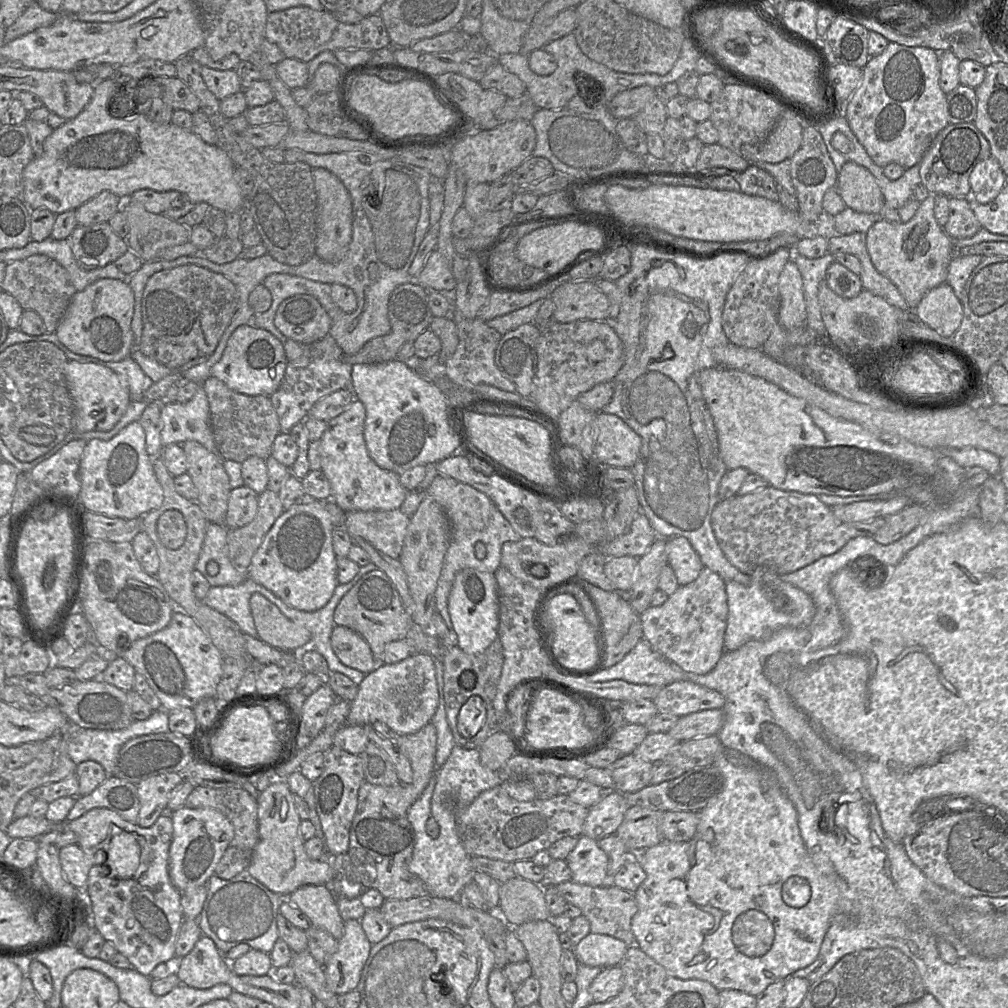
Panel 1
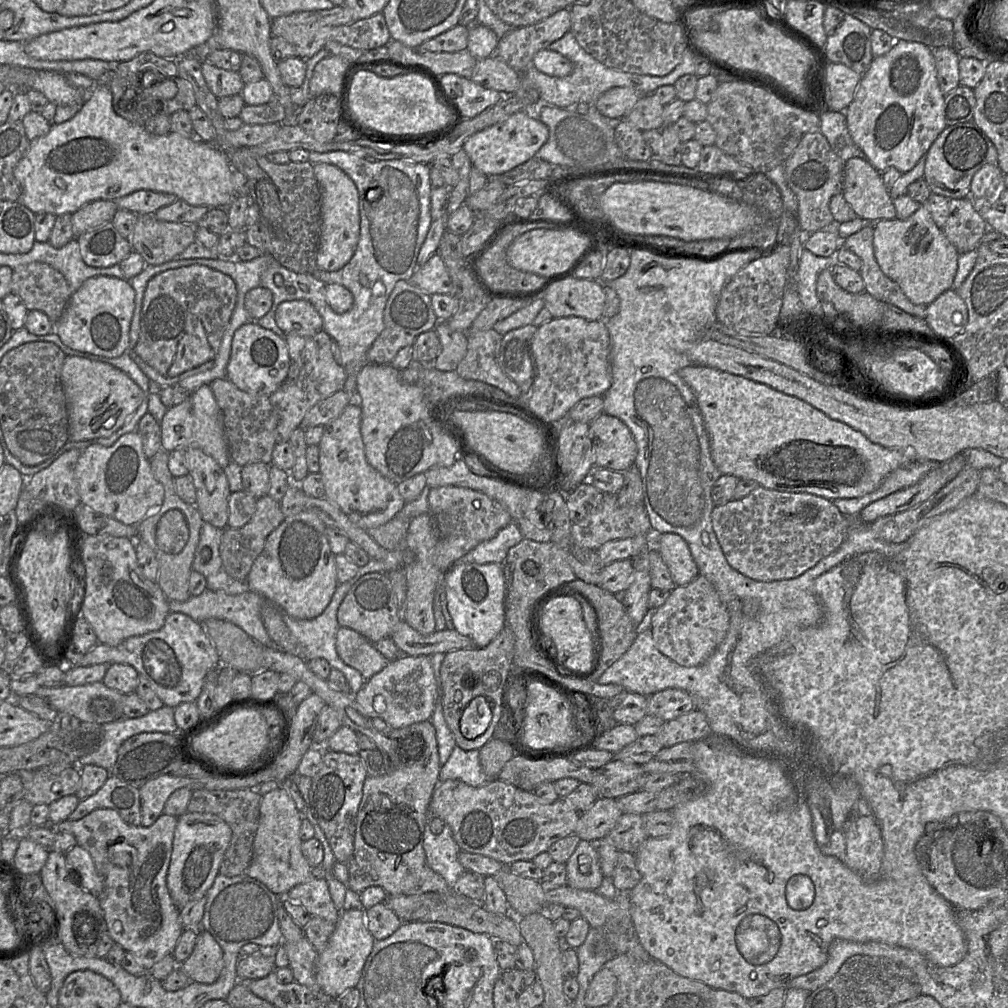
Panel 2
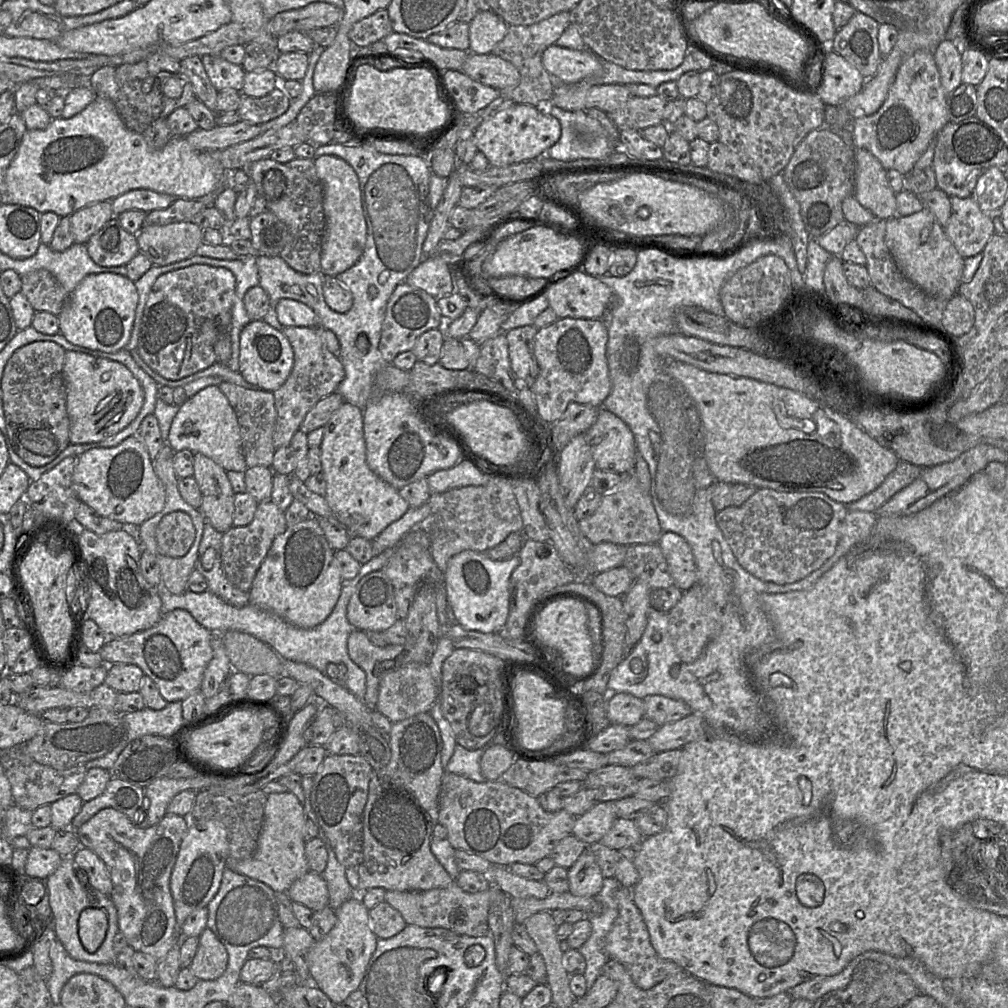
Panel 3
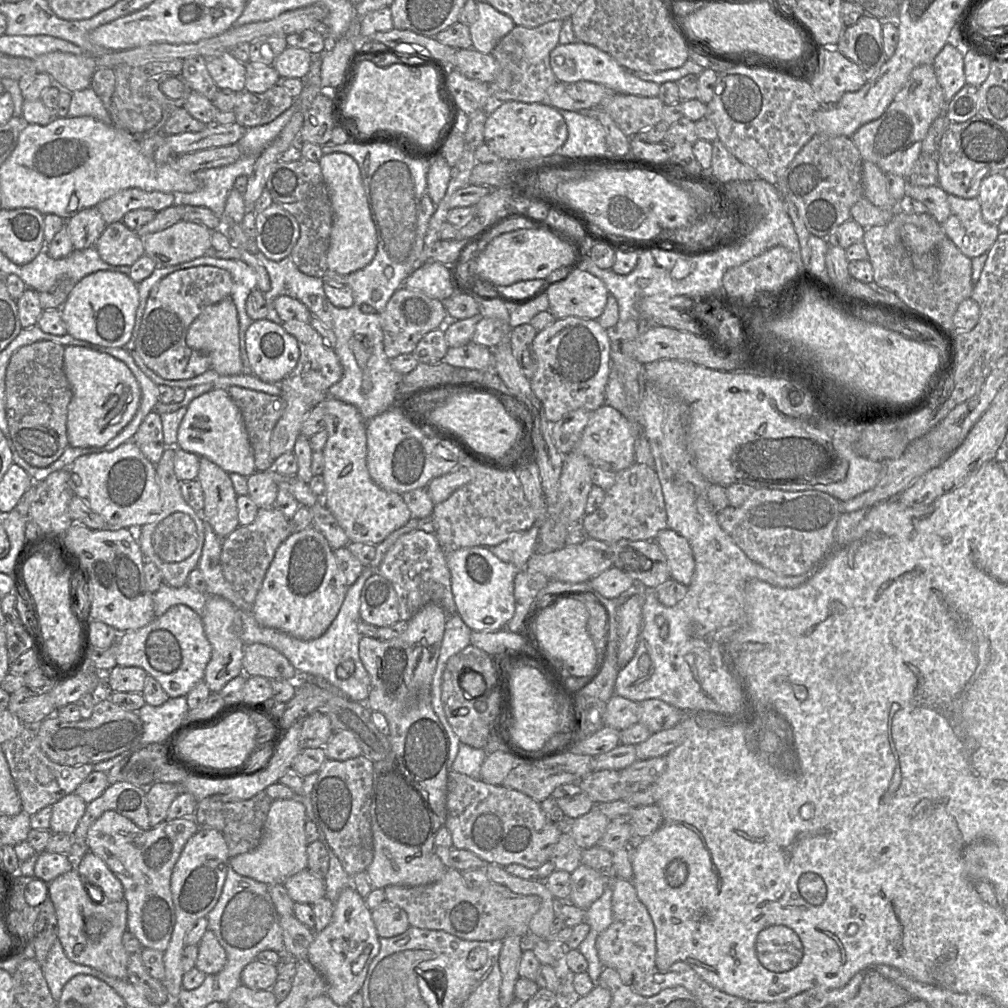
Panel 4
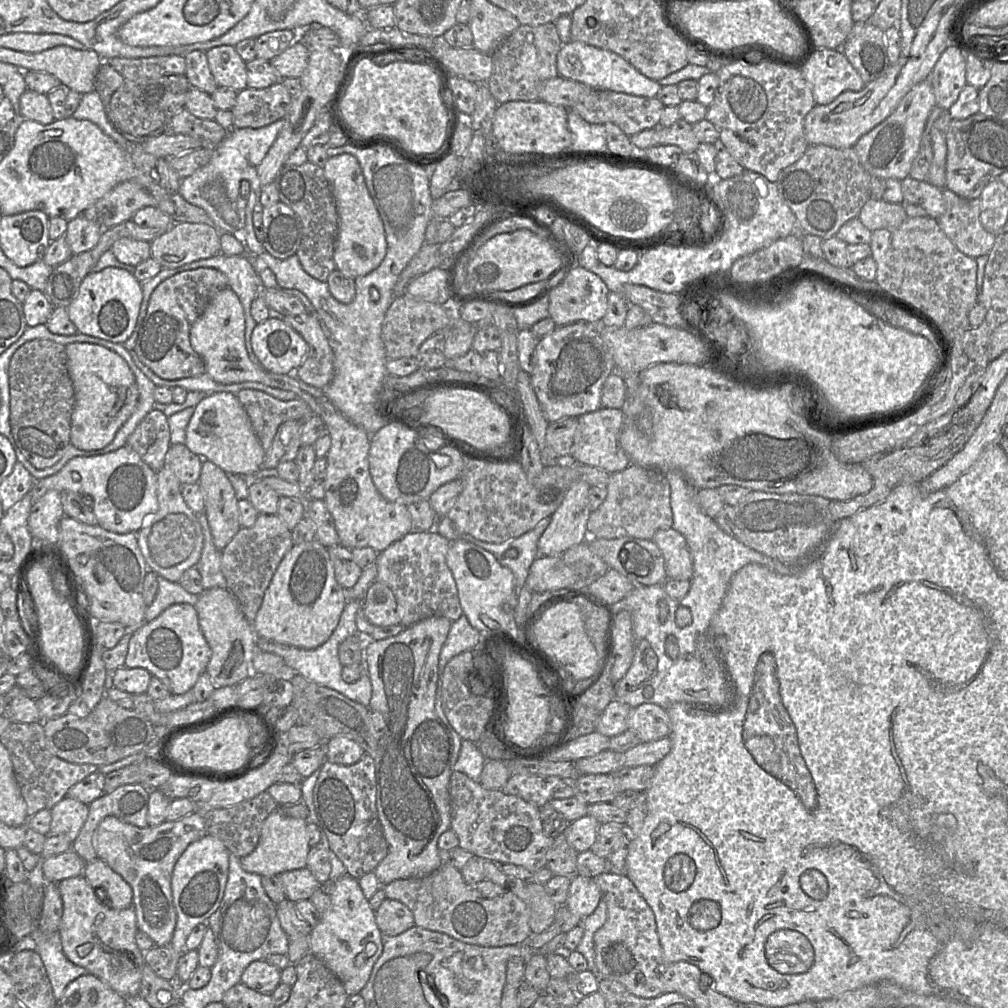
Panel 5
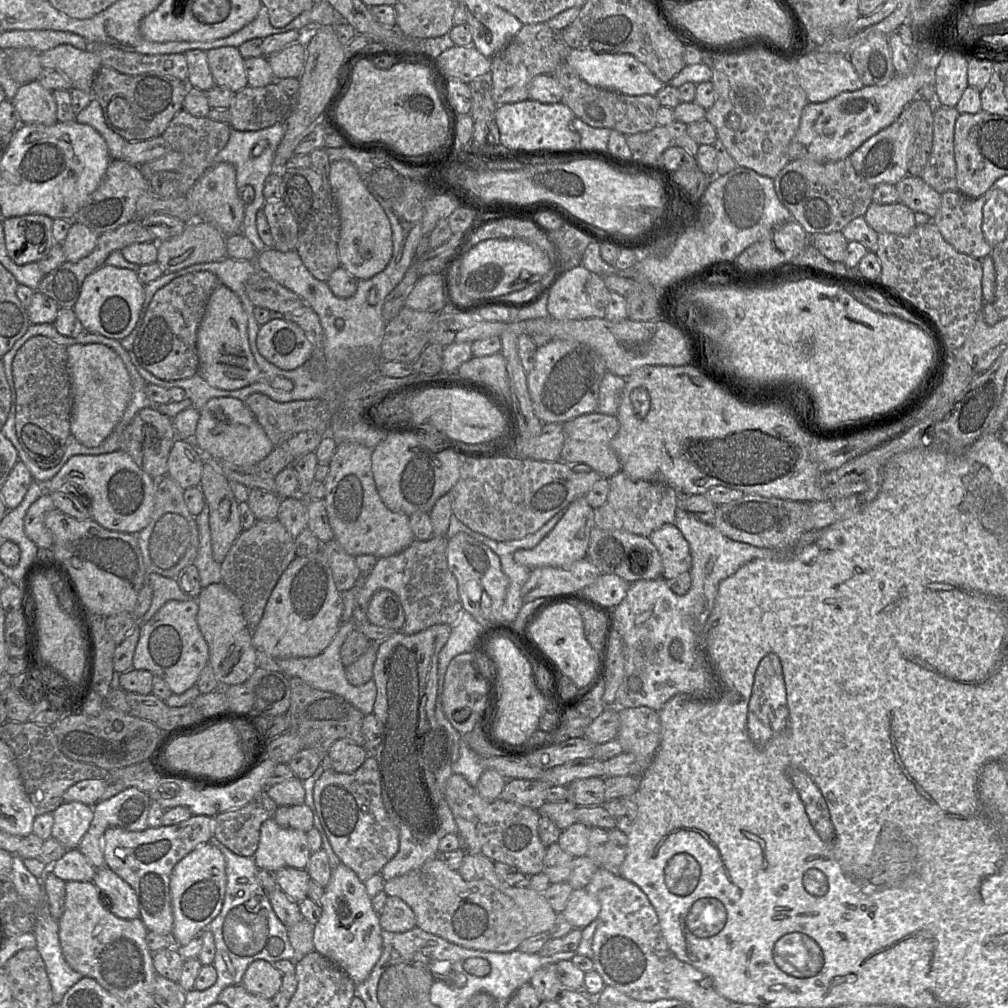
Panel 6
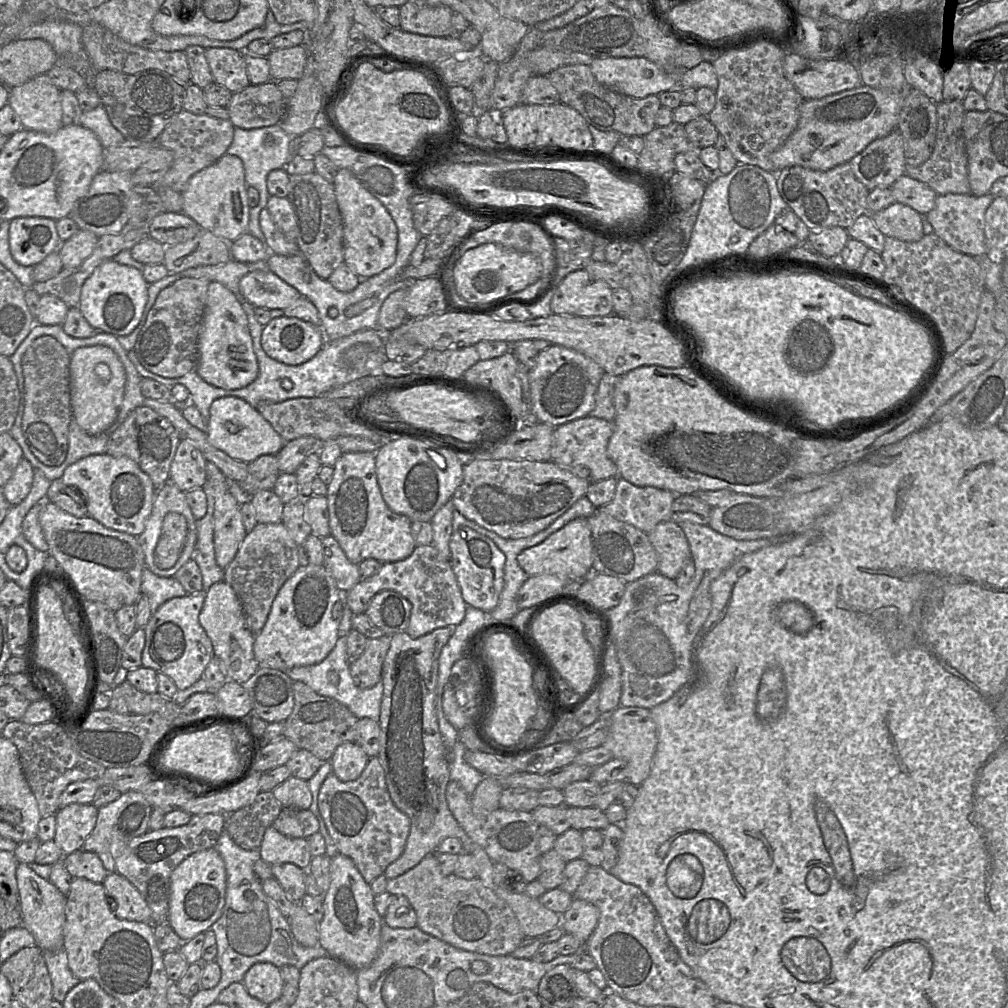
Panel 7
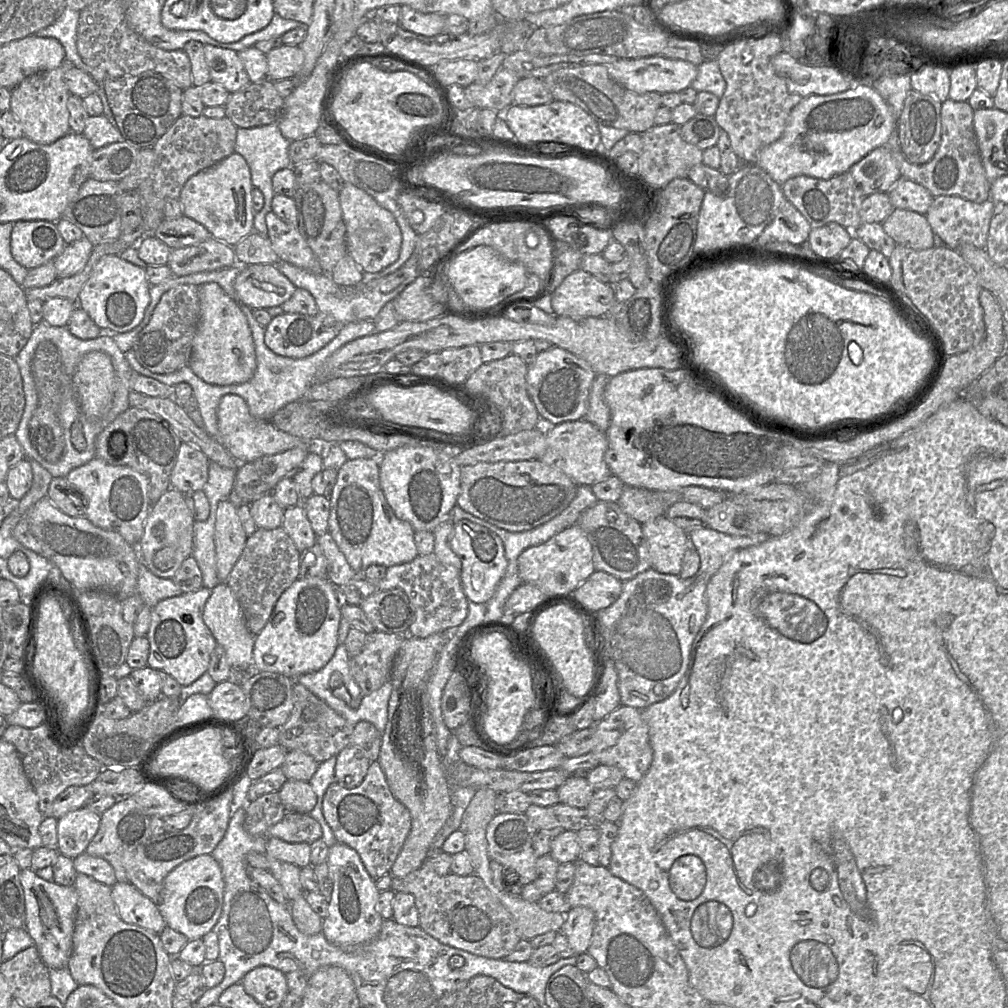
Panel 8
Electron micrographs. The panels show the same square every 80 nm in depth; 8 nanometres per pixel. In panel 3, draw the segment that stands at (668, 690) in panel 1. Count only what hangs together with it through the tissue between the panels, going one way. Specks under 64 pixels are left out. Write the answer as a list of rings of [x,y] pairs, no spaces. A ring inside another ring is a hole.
[[[650,695],[643,699],[644,717],[655,722],[659,727],[678,721],[690,713],[690,707],[681,700],[661,695]]]

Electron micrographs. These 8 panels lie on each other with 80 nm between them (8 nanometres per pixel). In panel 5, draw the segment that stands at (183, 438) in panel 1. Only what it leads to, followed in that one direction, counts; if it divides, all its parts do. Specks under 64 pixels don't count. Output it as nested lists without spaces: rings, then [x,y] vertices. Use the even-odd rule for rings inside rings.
[[[215,392],[195,406],[186,428],[185,445],[193,453],[220,467],[227,474],[249,476],[263,467],[265,451],[252,427],[249,416],[235,394]]]

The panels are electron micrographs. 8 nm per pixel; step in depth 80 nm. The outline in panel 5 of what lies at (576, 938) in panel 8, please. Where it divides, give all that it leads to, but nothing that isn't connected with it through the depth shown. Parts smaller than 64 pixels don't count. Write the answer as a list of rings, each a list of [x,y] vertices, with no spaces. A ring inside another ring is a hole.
[[[578,874],[572,876],[565,905],[580,919],[592,914],[601,899],[602,892],[594,878]]]

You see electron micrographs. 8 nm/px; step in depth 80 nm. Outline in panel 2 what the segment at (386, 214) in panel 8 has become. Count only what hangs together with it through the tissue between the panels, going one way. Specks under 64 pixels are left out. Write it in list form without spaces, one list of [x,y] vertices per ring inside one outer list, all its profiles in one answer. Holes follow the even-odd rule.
[[[328,163],[313,164],[321,191],[321,236],[317,252],[317,268],[334,272],[353,257],[360,237],[358,190],[352,179],[340,168]]]

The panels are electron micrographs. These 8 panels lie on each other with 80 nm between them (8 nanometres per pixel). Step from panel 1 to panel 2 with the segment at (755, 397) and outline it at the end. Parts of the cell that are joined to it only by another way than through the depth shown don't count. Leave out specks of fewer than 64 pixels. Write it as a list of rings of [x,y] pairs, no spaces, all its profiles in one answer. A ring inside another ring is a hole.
[[[697,364],[680,369],[679,375],[696,396],[709,435],[712,459],[721,474],[753,480],[770,490],[808,493],[833,501],[869,494],[891,472],[915,462],[909,461],[907,454],[875,444],[861,432],[831,419],[810,404],[762,383]]]

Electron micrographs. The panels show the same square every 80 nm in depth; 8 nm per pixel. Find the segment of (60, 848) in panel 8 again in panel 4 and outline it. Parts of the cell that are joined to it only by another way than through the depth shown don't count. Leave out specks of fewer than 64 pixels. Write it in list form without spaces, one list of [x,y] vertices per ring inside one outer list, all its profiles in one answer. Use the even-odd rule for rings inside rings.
[[[75,793],[68,794],[54,803],[50,819],[52,833],[73,835],[86,810],[85,801]]]

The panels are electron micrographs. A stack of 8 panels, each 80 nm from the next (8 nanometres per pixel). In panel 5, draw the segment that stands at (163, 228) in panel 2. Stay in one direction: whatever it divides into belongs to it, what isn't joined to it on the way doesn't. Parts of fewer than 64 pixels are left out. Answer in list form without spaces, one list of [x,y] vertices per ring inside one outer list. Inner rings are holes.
[[[173,223],[150,242],[151,258],[162,268],[184,264],[221,253],[220,232],[213,224]]]

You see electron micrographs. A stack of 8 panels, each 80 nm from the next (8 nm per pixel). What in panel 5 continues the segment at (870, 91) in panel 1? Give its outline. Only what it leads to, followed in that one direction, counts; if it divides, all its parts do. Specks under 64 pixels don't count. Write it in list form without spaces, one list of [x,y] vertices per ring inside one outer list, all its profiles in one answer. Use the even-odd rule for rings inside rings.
[[[929,80],[916,84],[899,102],[896,109],[853,146],[863,167],[871,176],[902,181],[910,170],[919,149],[925,125],[936,98]]]

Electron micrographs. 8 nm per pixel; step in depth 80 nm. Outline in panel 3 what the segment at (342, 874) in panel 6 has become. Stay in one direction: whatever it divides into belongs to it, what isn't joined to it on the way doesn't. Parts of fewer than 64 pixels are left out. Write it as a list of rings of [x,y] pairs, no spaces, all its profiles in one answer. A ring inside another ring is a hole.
[[[354,895],[344,902],[336,912],[337,922],[321,940],[315,941],[308,957],[308,967],[313,984],[335,1004],[343,1004],[346,998],[359,989],[366,967],[377,946],[369,910],[360,895]]]

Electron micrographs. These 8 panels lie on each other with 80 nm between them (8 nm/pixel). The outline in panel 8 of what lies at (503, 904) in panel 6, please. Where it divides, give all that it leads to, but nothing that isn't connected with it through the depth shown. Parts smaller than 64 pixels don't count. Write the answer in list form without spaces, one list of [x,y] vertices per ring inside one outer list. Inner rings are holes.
[[[422,864],[402,878],[393,877],[391,890],[414,896],[419,927],[445,945],[486,958],[504,959],[521,940],[511,913],[475,874],[440,876]]]

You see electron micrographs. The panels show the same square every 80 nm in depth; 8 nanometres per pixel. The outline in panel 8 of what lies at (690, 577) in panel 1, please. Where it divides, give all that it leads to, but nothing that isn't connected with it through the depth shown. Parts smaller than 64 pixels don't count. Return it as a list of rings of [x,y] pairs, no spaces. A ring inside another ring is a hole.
[[[665,515],[641,524],[651,559],[651,568],[678,575],[687,549],[688,534]]]

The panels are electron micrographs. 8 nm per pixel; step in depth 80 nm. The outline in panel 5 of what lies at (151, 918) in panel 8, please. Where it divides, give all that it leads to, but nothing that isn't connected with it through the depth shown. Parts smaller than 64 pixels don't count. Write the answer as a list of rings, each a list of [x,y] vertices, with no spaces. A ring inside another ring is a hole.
[[[98,857],[85,863],[82,876],[94,890],[102,888],[106,891],[106,897],[100,901],[104,906],[122,910],[132,905],[132,888],[119,874]]]

